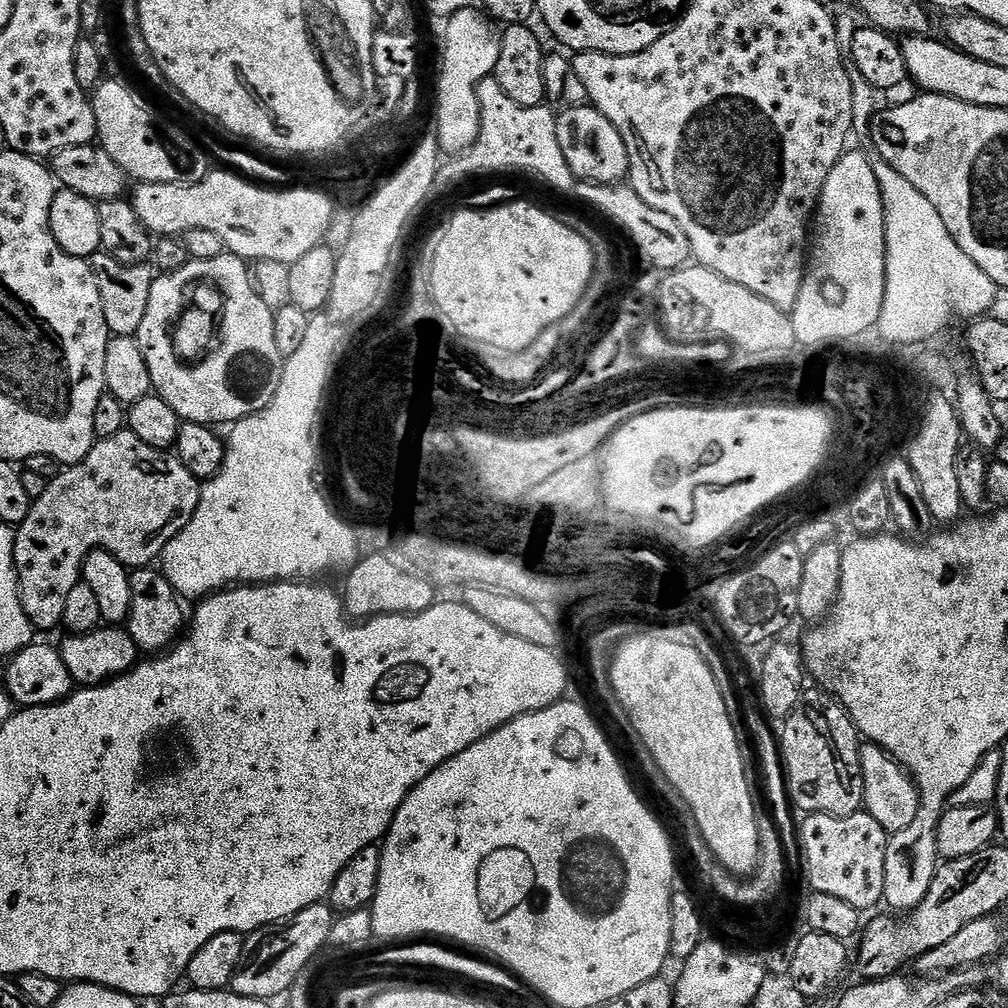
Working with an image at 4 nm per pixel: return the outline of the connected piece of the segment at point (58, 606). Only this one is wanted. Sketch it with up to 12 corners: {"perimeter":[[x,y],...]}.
{"perimeter":[[127,430],[49,480],[15,529],[33,629],[84,559],[155,565],[201,481]]}

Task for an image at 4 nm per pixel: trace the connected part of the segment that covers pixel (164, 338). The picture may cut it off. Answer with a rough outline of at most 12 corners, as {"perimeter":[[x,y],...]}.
{"perimeter":[[225,254],[157,275],[153,393],[231,426],[280,385],[274,312]]}

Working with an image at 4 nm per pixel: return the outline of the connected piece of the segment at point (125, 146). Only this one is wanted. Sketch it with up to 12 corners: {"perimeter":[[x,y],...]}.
{"perimeter":[[120,80],[90,99],[99,147],[125,177],[174,182],[147,102]]}

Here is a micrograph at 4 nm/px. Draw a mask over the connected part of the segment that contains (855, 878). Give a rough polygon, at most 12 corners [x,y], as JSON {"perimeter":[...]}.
{"perimeter":[[863,810],[803,817],[812,892],[884,898],[890,833]]}

